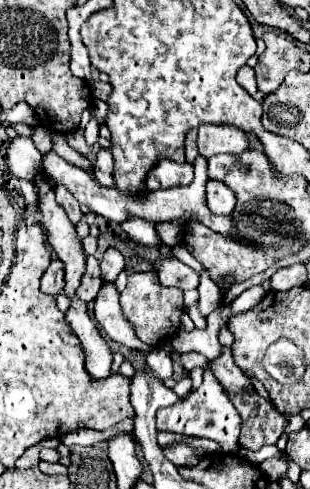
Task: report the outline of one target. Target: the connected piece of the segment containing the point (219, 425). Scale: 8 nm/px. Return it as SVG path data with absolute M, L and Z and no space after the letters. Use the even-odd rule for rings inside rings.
M206 366L202 386L196 392L190 392L186 398L182 398L174 406L160 408L160 412L156 414L156 426L158 430L166 430L166 432L180 432L188 436L212 438L224 446L224 454L236 454L236 444L238 444L238 436L242 430L242 418L236 412L234 404L230 402L224 386L216 380L212 368ZM192 426L198 426L198 430L194 432Z

